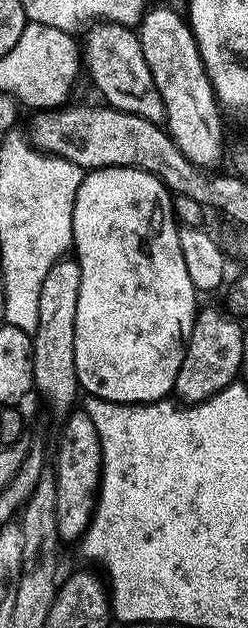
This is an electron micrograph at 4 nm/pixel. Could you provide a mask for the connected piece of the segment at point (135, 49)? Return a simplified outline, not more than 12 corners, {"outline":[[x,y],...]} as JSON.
{"outline":[[98,22],[87,75],[108,106],[166,122],[132,26]]}

